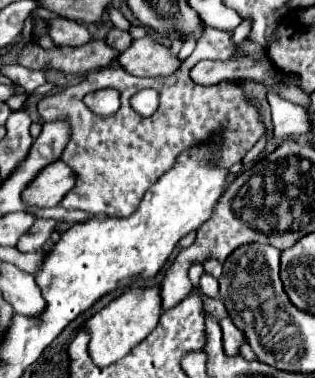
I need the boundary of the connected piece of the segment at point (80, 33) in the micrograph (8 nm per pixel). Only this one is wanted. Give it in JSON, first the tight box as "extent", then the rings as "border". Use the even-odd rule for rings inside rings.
{"extent":[48,18,90,46],"border":[[[52,18],[48,22],[48,36],[56,46],[82,46],[90,40],[90,32],[84,24],[68,18]]]}

